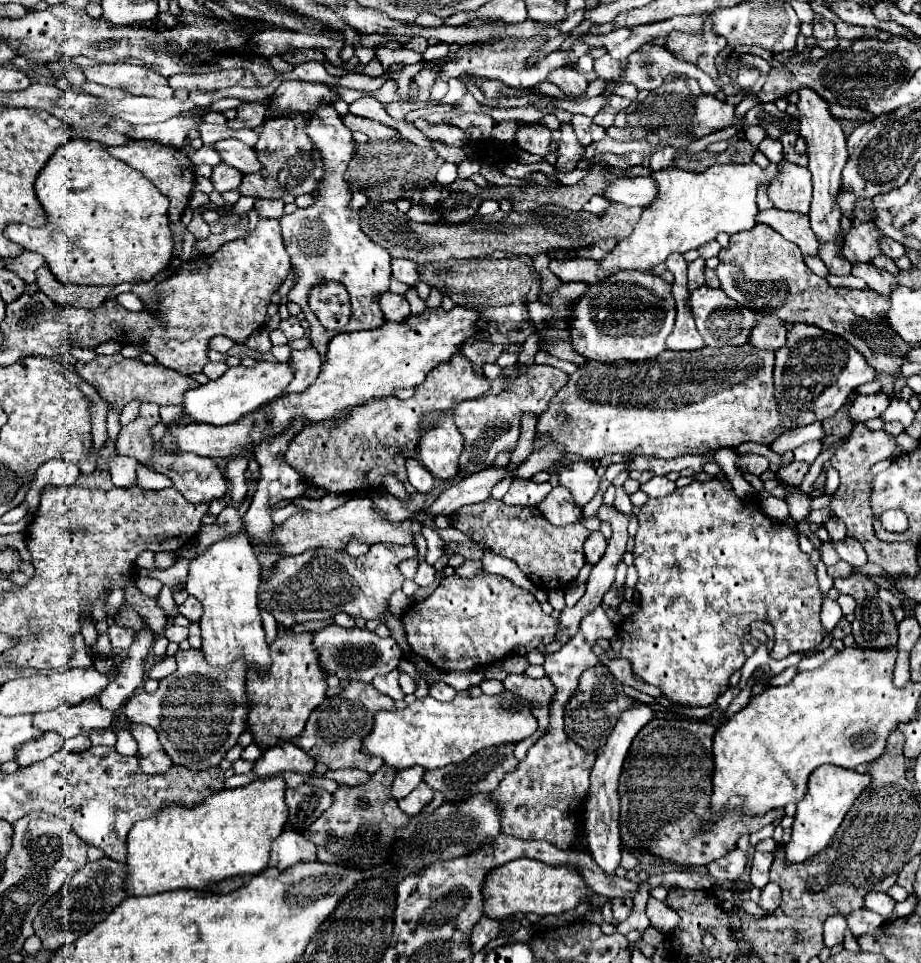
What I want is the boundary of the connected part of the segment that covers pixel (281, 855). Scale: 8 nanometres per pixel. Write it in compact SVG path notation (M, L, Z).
M285 829L271 845L269 865L287 869L299 861L315 861L315 859L317 859L315 845L309 839L305 839L303 831Z

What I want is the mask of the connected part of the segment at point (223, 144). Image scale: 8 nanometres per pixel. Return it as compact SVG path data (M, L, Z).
M237 139L217 141L213 143L213 149L219 153L223 163L227 163L229 167L235 167L241 173L255 173L261 167L261 163L255 159L253 147L247 147Z

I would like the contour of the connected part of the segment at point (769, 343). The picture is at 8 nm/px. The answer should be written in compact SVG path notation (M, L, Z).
M763 319L751 335L751 343L763 347L763 349L779 349L785 343L785 333L787 325L783 325L779 319Z

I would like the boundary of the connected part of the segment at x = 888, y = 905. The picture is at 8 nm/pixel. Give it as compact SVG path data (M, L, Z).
M871 891L865 895L865 907L879 913L879 915L891 915L895 911L895 905L897 905L897 901L887 893Z

